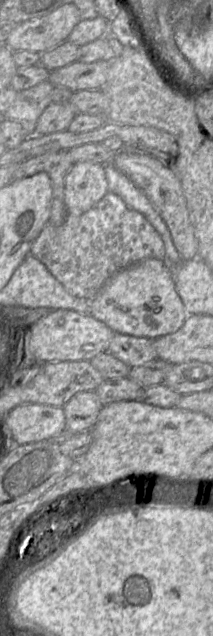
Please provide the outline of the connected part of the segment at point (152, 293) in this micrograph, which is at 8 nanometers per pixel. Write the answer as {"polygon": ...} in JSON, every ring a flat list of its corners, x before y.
{"polygon":[[155,258,144,259,117,271,89,304,91,316,105,323,114,333,150,339,175,333,188,317,170,267]]}

